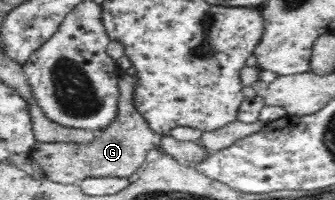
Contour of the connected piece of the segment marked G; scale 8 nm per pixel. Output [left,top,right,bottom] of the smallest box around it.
[30,71,163,184]

